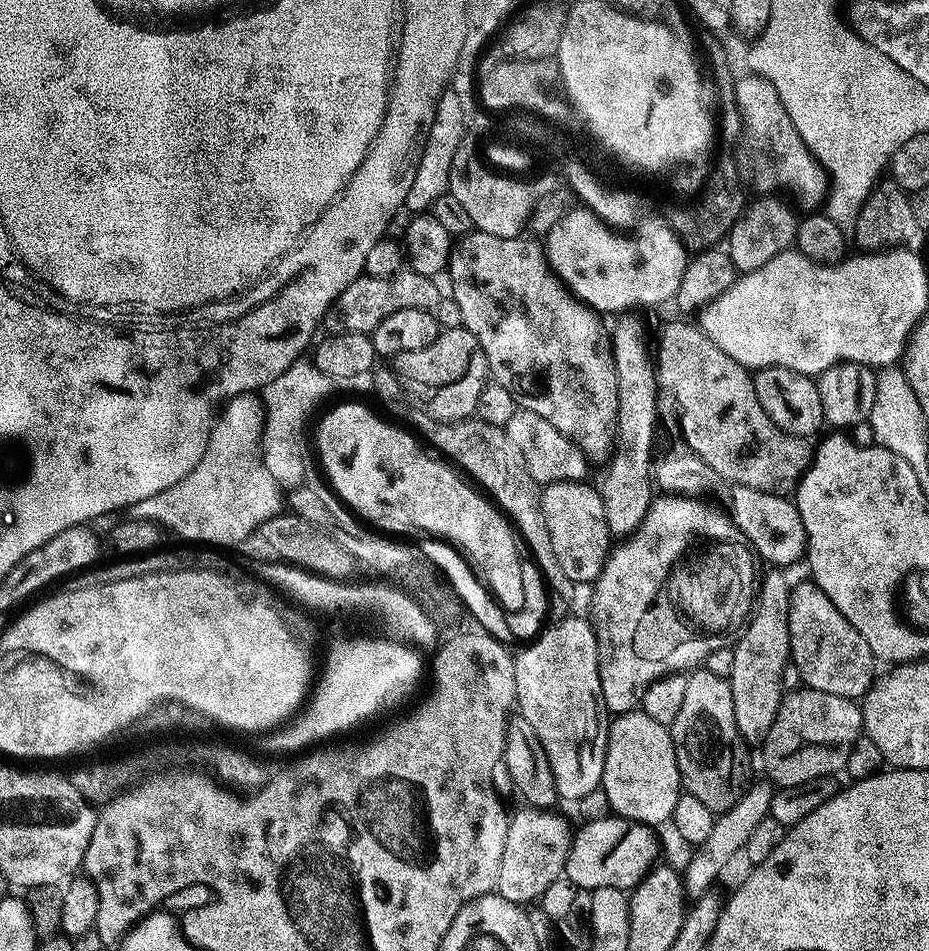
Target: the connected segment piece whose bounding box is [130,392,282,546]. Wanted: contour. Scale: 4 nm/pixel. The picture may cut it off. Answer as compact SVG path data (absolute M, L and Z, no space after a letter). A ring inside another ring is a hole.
M250 392L233 396L219 409L208 433L206 454L198 458L198 466L194 466L182 482L174 482L170 490L162 490L154 494L154 498L142 498L142 502L133 504L131 519L153 520L177 532L184 540L201 540L204 546L240 544L251 532L259 533L268 520L282 512L282 489L270 470L266 470L260 452L263 433L263 399Z

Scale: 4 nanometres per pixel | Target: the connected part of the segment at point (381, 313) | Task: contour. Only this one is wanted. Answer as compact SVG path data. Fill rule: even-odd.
M401 270L395 272L393 276L370 276L363 275L338 298L328 308L328 313L324 316L323 327L331 334L346 334L347 332L371 332L382 322L382 318L390 318L397 310L426 310L432 312L437 302L442 299L442 292L436 285L437 281L426 274L418 274L411 270Z

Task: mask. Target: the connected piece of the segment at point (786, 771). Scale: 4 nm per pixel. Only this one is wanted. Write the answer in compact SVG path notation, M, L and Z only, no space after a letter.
M807 686L789 691L780 702L774 726L762 737L764 772L769 776L765 777L780 788L793 788L814 778L843 773L863 726L864 713L855 700Z

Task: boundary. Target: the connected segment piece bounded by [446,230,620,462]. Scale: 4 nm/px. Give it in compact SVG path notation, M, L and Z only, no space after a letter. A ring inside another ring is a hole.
M475 230L469 232L453 247L448 261L446 272L447 275L452 275L450 298L454 302L458 302L458 306L462 306L462 325L481 344L481 348L485 352L491 379L502 386L506 386L506 390L510 390L510 394L516 398L519 407L534 410L534 414L542 414L542 418L546 418L546 422L550 422L550 426L554 426L554 430L561 432L571 444L576 445L581 455L587 457L589 461L607 461L611 457L618 439L616 415L618 414L618 402L620 401L618 398L618 374L616 373L616 363L612 357L612 338L609 329L606 324L604 328L603 322L600 321L603 320L601 313L597 312L595 308L591 308L589 304L584 303L579 297L574 296L559 276L549 268L545 245L536 238L531 238L532 240L524 239L523 235L514 238L498 238L494 234L486 234L485 232Z

